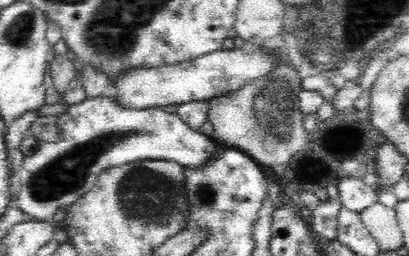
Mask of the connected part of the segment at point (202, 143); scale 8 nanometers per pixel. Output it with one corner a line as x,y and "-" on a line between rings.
103,94
96,98
86,98
80,103
70,105
64,114
57,116
56,124
60,131
58,142
42,142
37,144
35,152
24,156
20,169
16,174
16,207
19,208
28,221
44,222
54,218
58,210
67,210
72,202
82,198
94,188
98,175
114,166
126,165
136,161
174,161
184,167
201,167
212,157
223,144
206,137
201,131
192,130
175,112
161,107
132,109
122,107
112,95

